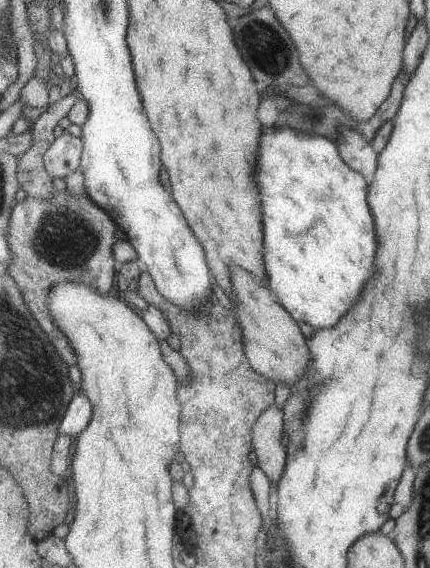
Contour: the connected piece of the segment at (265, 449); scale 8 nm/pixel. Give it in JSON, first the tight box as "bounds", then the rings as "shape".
{"bounds":[252,404,287,491],"shape":[[[276,404],[268,408],[252,428],[252,446],[257,464],[271,482],[272,491],[278,487],[286,468],[287,446],[282,446],[284,433],[284,409]]]}

